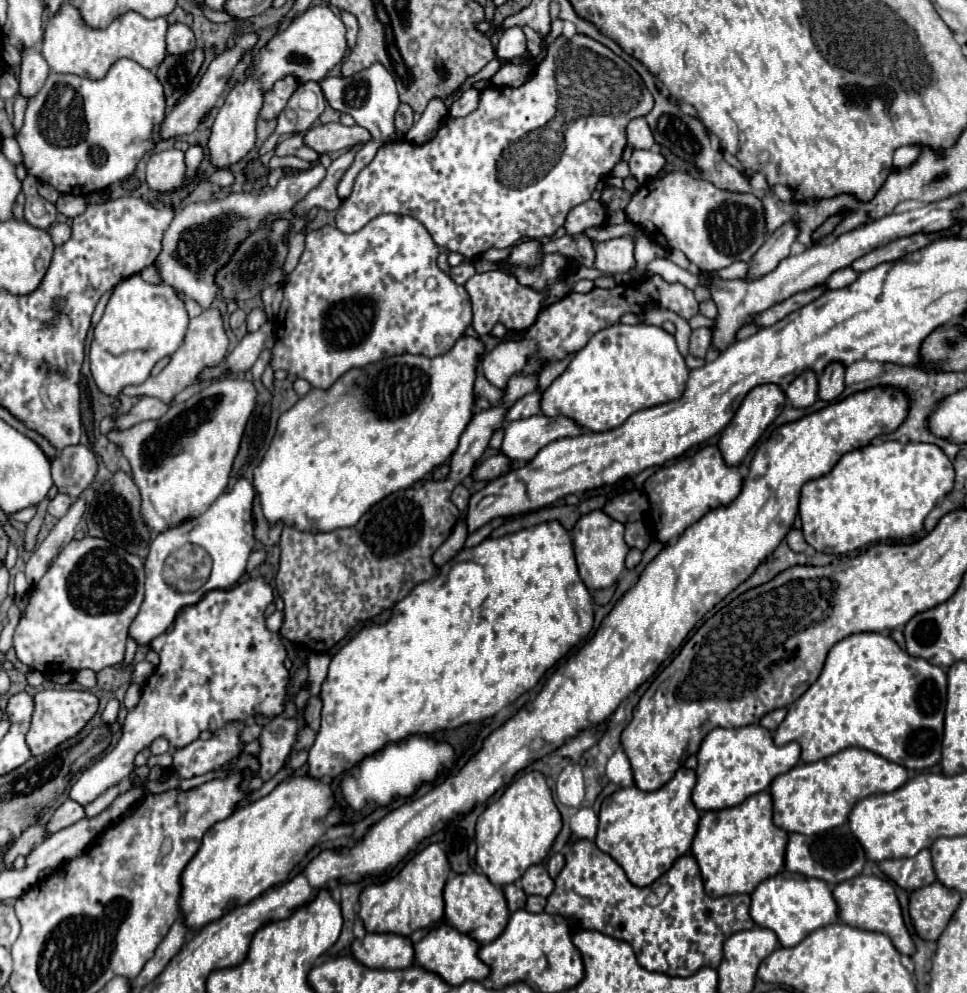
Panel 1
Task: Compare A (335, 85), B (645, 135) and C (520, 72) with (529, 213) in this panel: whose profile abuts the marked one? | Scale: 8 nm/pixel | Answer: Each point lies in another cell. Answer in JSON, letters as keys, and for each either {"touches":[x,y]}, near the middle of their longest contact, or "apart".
{"A":{"touches":[366,166]},"B":{"touches":[627,125]},"C":{"touches":[514,86]}}

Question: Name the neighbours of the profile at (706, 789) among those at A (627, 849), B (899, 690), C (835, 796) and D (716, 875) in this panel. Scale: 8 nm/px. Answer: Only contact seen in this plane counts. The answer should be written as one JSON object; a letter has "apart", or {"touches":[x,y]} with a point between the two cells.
{"A":{"touches":[692,792]},"B":{"touches":[787,743]},"C":{"touches":[782,773]},"D":{"touches":[736,804]}}

